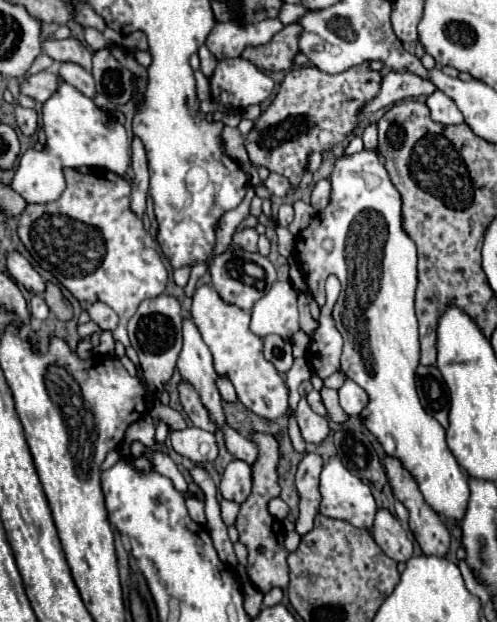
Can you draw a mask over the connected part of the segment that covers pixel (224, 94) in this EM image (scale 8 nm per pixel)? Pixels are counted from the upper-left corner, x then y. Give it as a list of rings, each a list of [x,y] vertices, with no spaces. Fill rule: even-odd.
[[[243,57],[219,61],[209,81],[213,99],[237,111],[265,101],[275,89],[275,81]]]

